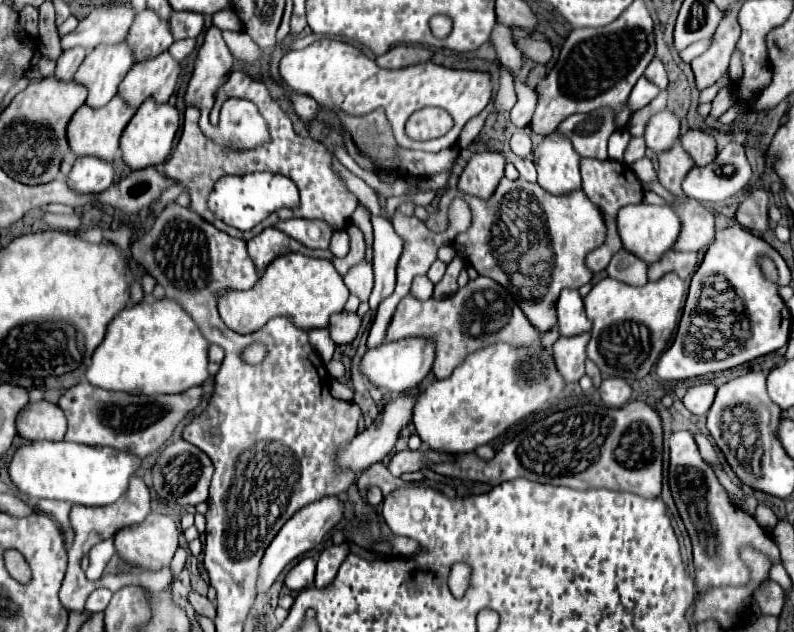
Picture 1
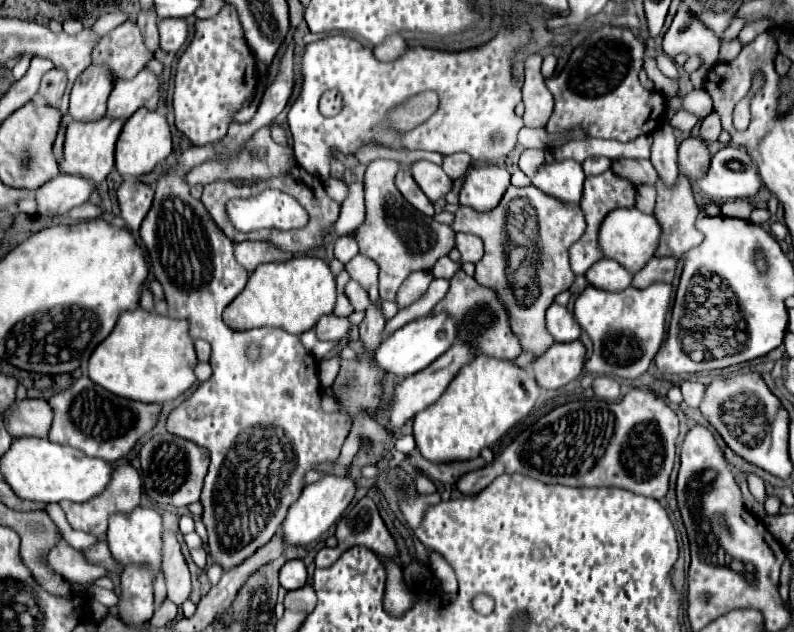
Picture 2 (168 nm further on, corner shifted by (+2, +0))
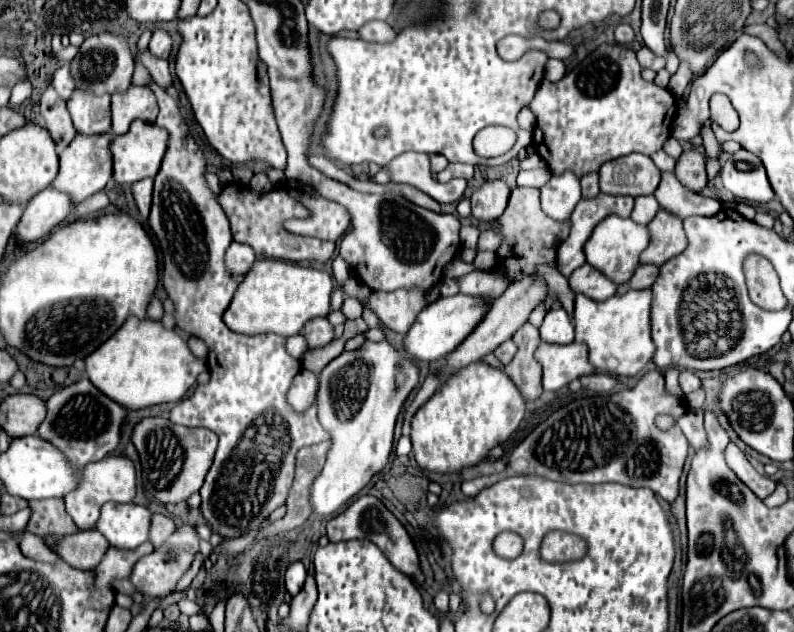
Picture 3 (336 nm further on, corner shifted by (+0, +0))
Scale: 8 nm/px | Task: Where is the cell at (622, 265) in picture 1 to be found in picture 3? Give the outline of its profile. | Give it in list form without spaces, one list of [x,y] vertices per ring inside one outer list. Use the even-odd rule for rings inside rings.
[[[583,264],[569,276],[569,288],[573,290],[573,294],[591,296],[591,300],[607,300],[615,294],[617,284],[613,284],[589,264]]]

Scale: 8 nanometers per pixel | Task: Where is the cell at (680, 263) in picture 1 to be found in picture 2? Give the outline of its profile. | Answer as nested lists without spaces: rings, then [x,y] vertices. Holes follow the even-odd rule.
[[[653,256],[653,260],[649,260],[649,264],[639,270],[633,278],[633,286],[635,288],[647,288],[653,282],[673,282],[675,280],[675,272],[677,272],[677,258],[673,256]]]

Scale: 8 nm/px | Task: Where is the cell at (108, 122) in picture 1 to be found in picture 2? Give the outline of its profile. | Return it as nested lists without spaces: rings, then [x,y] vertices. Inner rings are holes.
[[[103,116],[101,120],[89,120],[89,122],[77,122],[77,120],[69,122],[65,130],[65,152],[63,152],[61,172],[89,176],[89,180],[93,180],[95,184],[103,182],[107,174],[113,170],[115,142],[119,138],[121,128],[123,128],[123,120],[113,120],[109,116]]]

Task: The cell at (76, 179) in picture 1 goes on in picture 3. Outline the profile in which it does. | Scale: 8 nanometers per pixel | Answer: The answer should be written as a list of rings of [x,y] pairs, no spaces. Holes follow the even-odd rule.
[[[53,188],[41,190],[31,202],[25,206],[25,212],[15,228],[15,244],[25,246],[31,242],[37,242],[49,232],[59,226],[65,216],[71,212],[71,200],[67,194],[57,192]]]

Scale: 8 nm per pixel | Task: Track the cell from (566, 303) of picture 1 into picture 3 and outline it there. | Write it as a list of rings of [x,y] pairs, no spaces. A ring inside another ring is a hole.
[[[563,308],[549,310],[545,314],[543,324],[539,326],[539,334],[541,334],[541,340],[549,344],[571,344],[573,324],[571,324],[569,314]]]

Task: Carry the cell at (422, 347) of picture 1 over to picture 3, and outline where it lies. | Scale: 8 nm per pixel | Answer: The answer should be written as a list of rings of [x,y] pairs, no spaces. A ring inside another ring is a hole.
[[[455,294],[451,298],[439,298],[433,304],[425,306],[423,312],[417,316],[415,324],[405,336],[405,348],[413,360],[429,360],[435,362],[439,358],[445,358],[451,354],[473,330],[479,320],[483,320],[487,312],[487,304],[483,300],[475,300],[475,296],[467,294]]]

